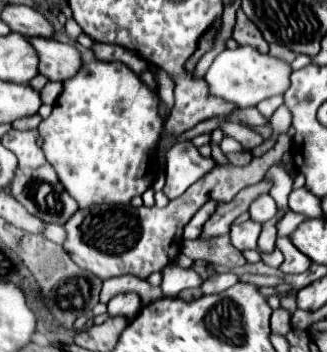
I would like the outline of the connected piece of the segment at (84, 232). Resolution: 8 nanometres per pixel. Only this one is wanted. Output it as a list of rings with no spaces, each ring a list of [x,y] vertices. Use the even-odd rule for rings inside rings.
[[[281,134],[275,142],[275,146],[265,152],[261,158],[253,158],[251,164],[247,166],[233,166],[233,164],[215,164],[215,168],[211,172],[207,172],[207,176],[203,176],[201,180],[197,180],[193,186],[187,188],[185,194],[181,194],[175,200],[169,200],[169,204],[165,208],[159,206],[141,206],[141,208],[133,208],[131,204],[95,204],[89,208],[79,208],[65,224],[67,230],[67,238],[63,242],[63,248],[67,250],[67,254],[73,258],[73,262],[77,266],[81,266],[87,272],[93,272],[95,276],[99,276],[101,280],[113,278],[113,276],[121,276],[121,274],[135,274],[139,278],[147,278],[151,272],[159,272],[163,266],[167,266],[169,262],[175,260],[175,256],[181,252],[181,244],[183,244],[183,228],[185,224],[195,216],[195,212],[207,202],[207,200],[217,200],[217,202],[229,202],[237,196],[239,190],[257,184],[259,180],[263,180],[265,172],[269,166],[273,166],[275,162],[279,162],[279,158],[291,150],[291,136],[289,134]]]

